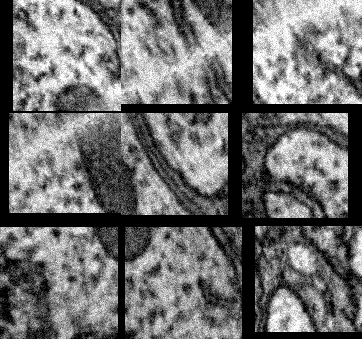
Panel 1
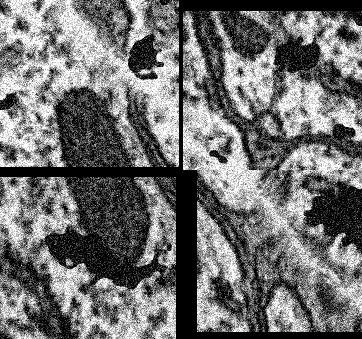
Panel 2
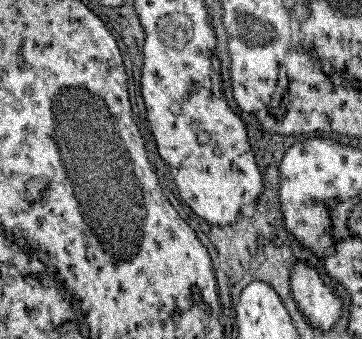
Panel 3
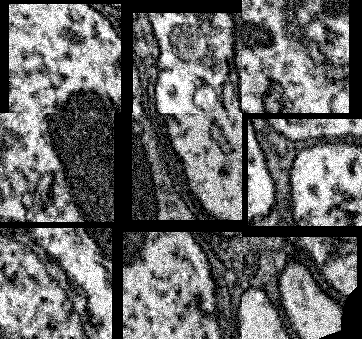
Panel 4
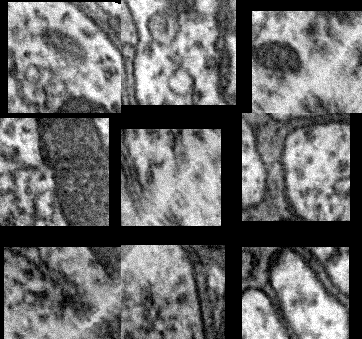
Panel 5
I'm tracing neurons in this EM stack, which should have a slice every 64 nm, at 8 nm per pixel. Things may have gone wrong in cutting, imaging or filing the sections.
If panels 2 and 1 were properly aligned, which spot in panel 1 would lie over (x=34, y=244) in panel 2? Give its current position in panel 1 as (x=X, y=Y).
(x=36, y=231)

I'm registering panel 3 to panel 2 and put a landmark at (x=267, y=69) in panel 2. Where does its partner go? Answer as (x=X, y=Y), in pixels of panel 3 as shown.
(x=269, y=63)

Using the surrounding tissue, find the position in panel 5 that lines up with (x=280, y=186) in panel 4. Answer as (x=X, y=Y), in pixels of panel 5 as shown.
(x=268, y=168)

